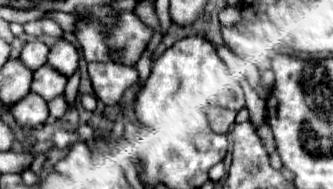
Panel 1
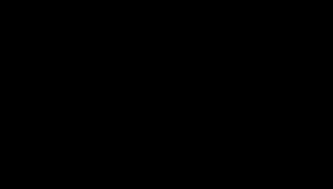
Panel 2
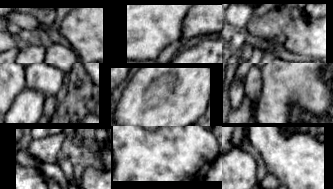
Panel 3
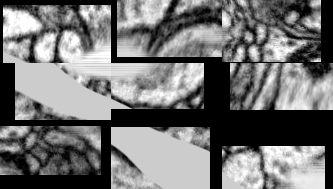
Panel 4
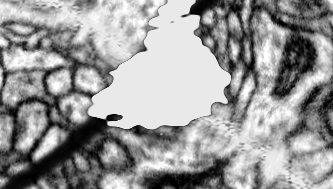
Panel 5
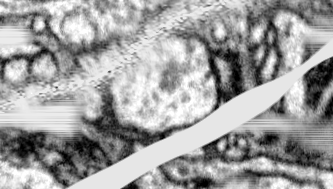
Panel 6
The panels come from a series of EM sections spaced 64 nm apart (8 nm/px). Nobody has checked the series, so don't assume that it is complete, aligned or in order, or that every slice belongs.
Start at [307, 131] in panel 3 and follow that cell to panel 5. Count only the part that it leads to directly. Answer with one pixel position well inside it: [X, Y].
[291, 71]

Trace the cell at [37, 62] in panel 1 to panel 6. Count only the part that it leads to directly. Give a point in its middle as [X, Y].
[17, 70]

